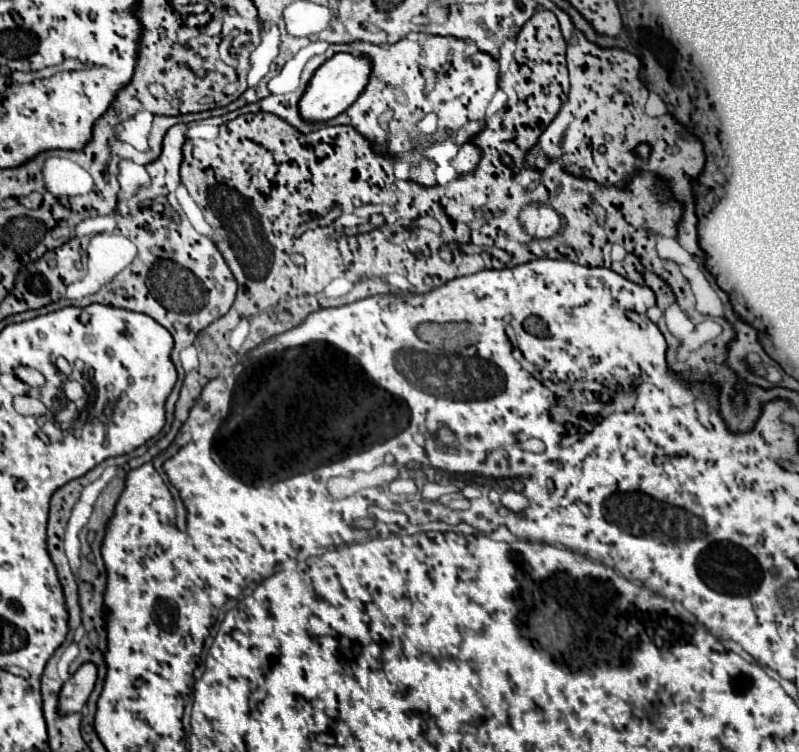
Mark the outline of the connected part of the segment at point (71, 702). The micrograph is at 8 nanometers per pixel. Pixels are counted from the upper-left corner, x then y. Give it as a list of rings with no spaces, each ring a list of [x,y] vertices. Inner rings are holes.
[[[86,662],[80,666],[80,670],[62,686],[60,692],[60,712],[78,712],[88,700],[88,694],[94,688],[98,676],[98,668],[94,662]]]

